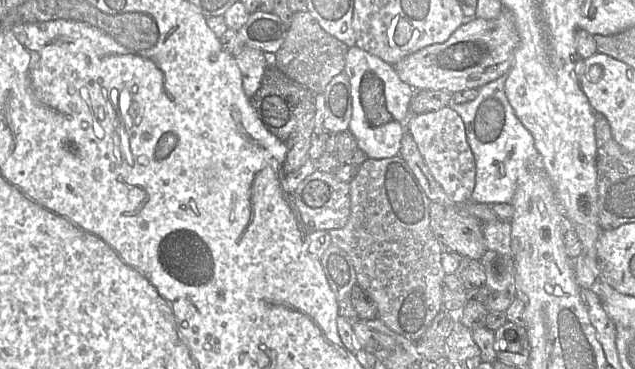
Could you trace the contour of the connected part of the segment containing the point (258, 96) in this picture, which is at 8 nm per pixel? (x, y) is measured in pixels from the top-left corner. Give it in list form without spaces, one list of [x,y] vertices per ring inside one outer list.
[[[275,63],[267,64],[257,91],[249,98],[264,127],[287,147],[282,175],[299,169],[309,158],[311,134],[315,128],[315,95],[310,89],[289,78]]]

